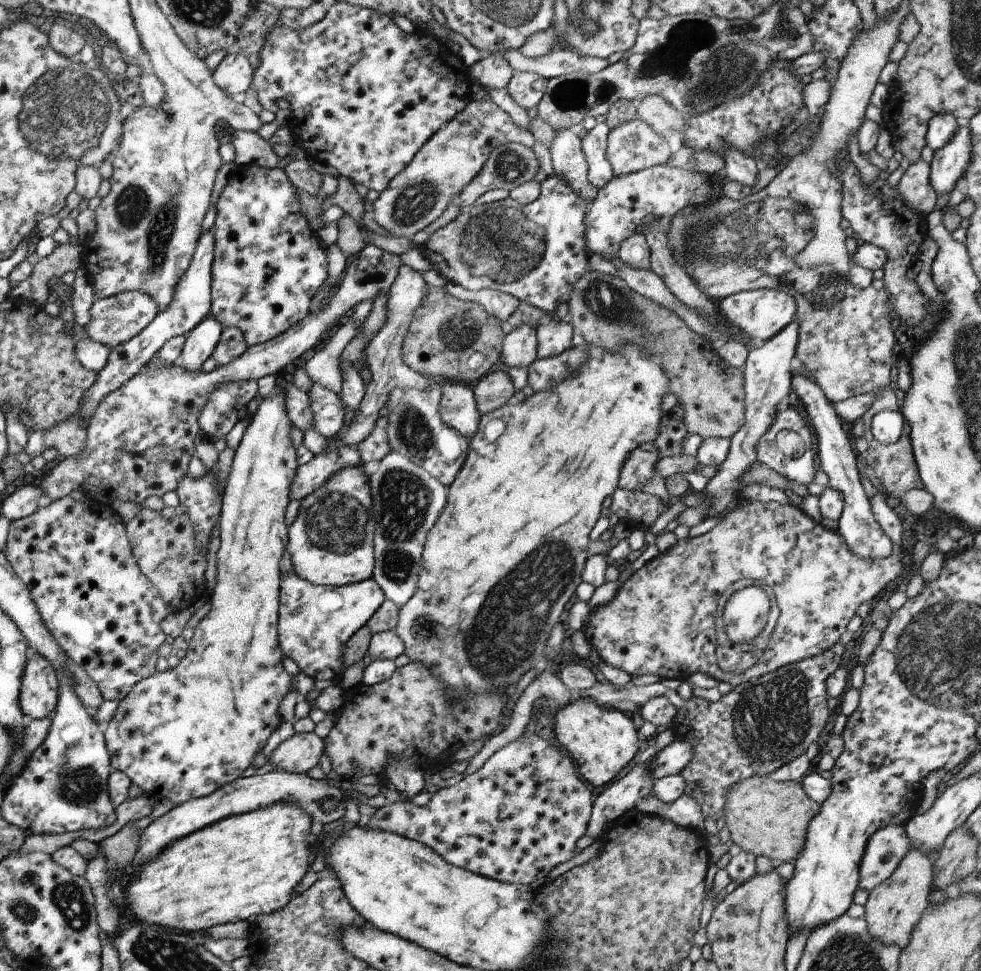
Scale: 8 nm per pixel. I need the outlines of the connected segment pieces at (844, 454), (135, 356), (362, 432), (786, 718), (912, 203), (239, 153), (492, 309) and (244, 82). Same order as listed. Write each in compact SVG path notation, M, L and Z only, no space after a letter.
M795 374L791 378L791 382L794 384L794 391L804 404L808 418L810 418L810 424L815 427L814 431L818 437L818 462L820 462L820 468L829 477L829 486L836 488L844 496L845 506L839 519L837 532L842 534L842 537L846 540L846 546L856 556L872 559L891 556L896 548L874 518L871 503L868 496L866 496L866 492L864 492L858 474L858 466L856 466L858 464L856 459L859 456L856 456L854 450L852 450L850 436L846 434L847 428L844 427L843 422L835 412L834 404L830 403L830 400L826 398L824 392L814 380L810 380L802 374Z
M212 228L202 236L201 243L198 244L197 253L193 256L193 263L190 264L189 270L182 276L181 282L177 286L177 294L174 296L173 303L170 308L166 308L164 312L157 315L157 319L153 321L134 339L125 344L118 345L112 350L108 358L108 363L104 369L97 374L97 382L85 393L82 408L82 424L88 427L88 422L94 414L94 410L98 408L98 404L102 402L102 398L109 393L118 390L132 376L136 376L148 365L148 362L154 358L156 352L172 338L186 336L190 333L202 320L204 316L208 316L211 312L211 288L212 288L212 268L214 262L214 232Z
M405 264L400 266L398 276L396 276L396 280L394 280L394 284L392 284L389 291L386 323L374 335L372 341L367 344L365 361L368 369L372 372L372 379L370 384L366 386L365 399L358 406L358 412L356 412L352 424L346 426L336 438L332 438L330 444L322 453L332 452L332 450L336 450L340 446L358 446L360 442L364 442L372 434L374 424L379 418L380 410L386 406L392 390L396 390L396 388L400 388L400 390L426 390L430 384L442 383L441 380L419 375L408 368L404 364L404 360L402 360L402 342L404 342L404 338L408 334L414 310L420 306L420 302L428 294L428 286L429 284L424 281L422 274L415 272L410 266Z
M846 639L834 644L818 656L804 659L802 662L788 664L780 669L767 673L765 676L753 678L738 684L734 689L722 696L718 702L702 702L702 698L692 696L688 702L682 700L676 691L664 688L662 682L645 686L634 686L629 683L626 688L626 700L642 706L658 696L666 696L678 710L676 724L680 740L692 744L694 756L690 764L680 772L686 782L686 796L692 797L700 805L702 815L717 821L724 816L724 804L730 786L750 776L770 775L782 766L804 755L809 746L818 741L820 733L826 726L831 710L828 708L828 692L826 682L828 676L841 666L842 655L845 652Z
M920 158L910 164L896 188L896 192L910 206L910 210L926 215L933 212L937 202L936 192L930 185L929 177L930 164Z
M236 127L232 141L236 148L237 166L258 166L260 168L279 168L280 158L272 150L272 144L254 132Z
M447 282L445 290L456 299L480 304L488 314L498 318L503 326L506 326L508 318L519 308L520 301L514 296L492 289L470 291L460 285Z
M229 54L218 64L213 80L226 94L242 94L251 88L255 70L249 58L242 54Z

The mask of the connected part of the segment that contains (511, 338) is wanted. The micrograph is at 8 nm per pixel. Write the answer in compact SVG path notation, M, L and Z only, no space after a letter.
M522 324L518 328L507 329L503 341L503 352L501 359L504 365L513 368L516 366L532 365L537 360L537 335L536 330L539 324Z

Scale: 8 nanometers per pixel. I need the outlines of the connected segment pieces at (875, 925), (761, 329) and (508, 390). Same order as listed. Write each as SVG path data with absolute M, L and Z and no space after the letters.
M911 847L902 862L898 864L896 872L888 880L884 880L878 888L869 892L865 905L865 920L872 938L882 942L884 946L896 944L900 950L904 950L910 944L916 924L922 920L924 912L930 908L930 903L934 899L931 896L932 878L934 878L932 866L932 858Z
M762 288L732 294L720 302L720 312L724 312L726 320L732 324L739 335L752 339L759 344L766 342L786 328L795 318L797 305L794 296L789 296L782 289Z
M500 369L485 375L473 392L478 404L478 412L482 416L486 412L492 412L500 406L509 404L510 398L515 393L515 387L507 372Z

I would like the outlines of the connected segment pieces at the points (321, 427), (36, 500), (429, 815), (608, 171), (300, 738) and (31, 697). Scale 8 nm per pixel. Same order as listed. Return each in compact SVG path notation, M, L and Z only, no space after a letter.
M312 384L308 397L314 414L314 430L326 438L336 435L344 426L347 413L341 398L320 384Z
M36 483L24 486L2 502L1 516L9 519L10 522L28 517L38 510L42 496L44 492L38 488Z
M525 732L520 738L516 738L516 740L492 754L492 756L486 760L484 766L482 766L480 770L476 770L474 774L464 777L458 784L450 786L450 788L439 789L426 806L417 806L408 801L391 803L390 805L386 804L383 808L378 808L376 812L370 814L370 818L364 823L364 828L368 828L368 830L394 832L394 834L420 842L432 848L439 856L444 858L445 862L464 868L474 874L495 879L502 883L530 885L536 880L547 878L552 869L559 864L569 861L577 854L576 844L578 844L580 838L586 835L588 822L590 822L592 816L593 795L587 785L588 784L584 784L584 782L580 780L580 776L576 774L576 768L574 768L572 760L570 760L568 754L566 754L562 748L552 746L552 744L549 744L546 740L542 740L542 738L536 734Z
M606 122L598 123L592 130L585 131L585 137L580 139L580 148L588 164L588 182L600 190L614 177L614 172L608 162L607 139L610 129Z
M314 732L295 733L272 752L268 762L281 771L306 774L320 764L320 754L324 754L324 742Z
M36 652L29 656L22 674L20 705L26 719L42 719L56 711L61 684L50 660Z

